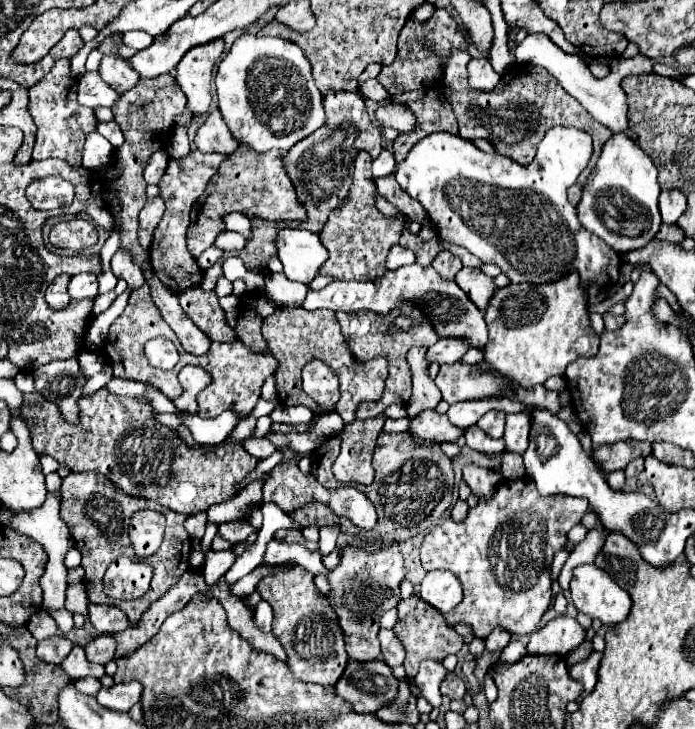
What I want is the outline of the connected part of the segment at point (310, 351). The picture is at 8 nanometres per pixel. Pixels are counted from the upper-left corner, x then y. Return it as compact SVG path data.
M276 309L272 315L266 317L266 325L262 327L262 335L266 337L270 353L280 361L278 373L274 375L280 405L284 405L284 407L308 405L314 411L318 411L318 407L312 403L312 399L304 393L302 377L300 377L302 367L314 359L320 359L338 375L340 401L336 403L334 411L344 419L344 423L354 421L358 401L378 401L378 397L382 397L384 379L386 379L386 361L380 357L372 359L368 363L356 361L348 349L344 335L338 329L338 321L334 317L334 311L328 311L328 309L316 309L316 311Z

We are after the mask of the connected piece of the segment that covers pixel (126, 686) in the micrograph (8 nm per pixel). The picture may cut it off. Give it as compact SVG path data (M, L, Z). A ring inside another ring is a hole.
M130 681L130 683L118 683L114 687L102 687L100 693L96 695L98 703L106 709L114 709L114 711L130 711L130 707L134 703L138 703L142 699L142 685L138 681Z

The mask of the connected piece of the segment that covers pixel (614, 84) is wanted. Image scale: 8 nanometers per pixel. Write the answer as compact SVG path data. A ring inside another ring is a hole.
M532 33L528 35L518 47L516 47L516 61L518 63L528 63L546 69L558 85L566 93L570 93L596 121L606 125L610 131L620 133L628 131L628 119L626 119L626 93L622 89L622 79L628 75L642 75L642 73L652 73L652 61L648 57L636 55L632 59L612 59L612 71L604 79L596 79L586 63L582 63L576 55L564 53L558 45L554 45L544 33Z

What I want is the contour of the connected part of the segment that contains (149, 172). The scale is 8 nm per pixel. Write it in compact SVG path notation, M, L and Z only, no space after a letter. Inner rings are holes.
M158 149L158 153L152 153L146 169L144 169L144 179L146 183L150 185L158 185L162 175L166 173L166 167L168 167L168 155L164 149Z

